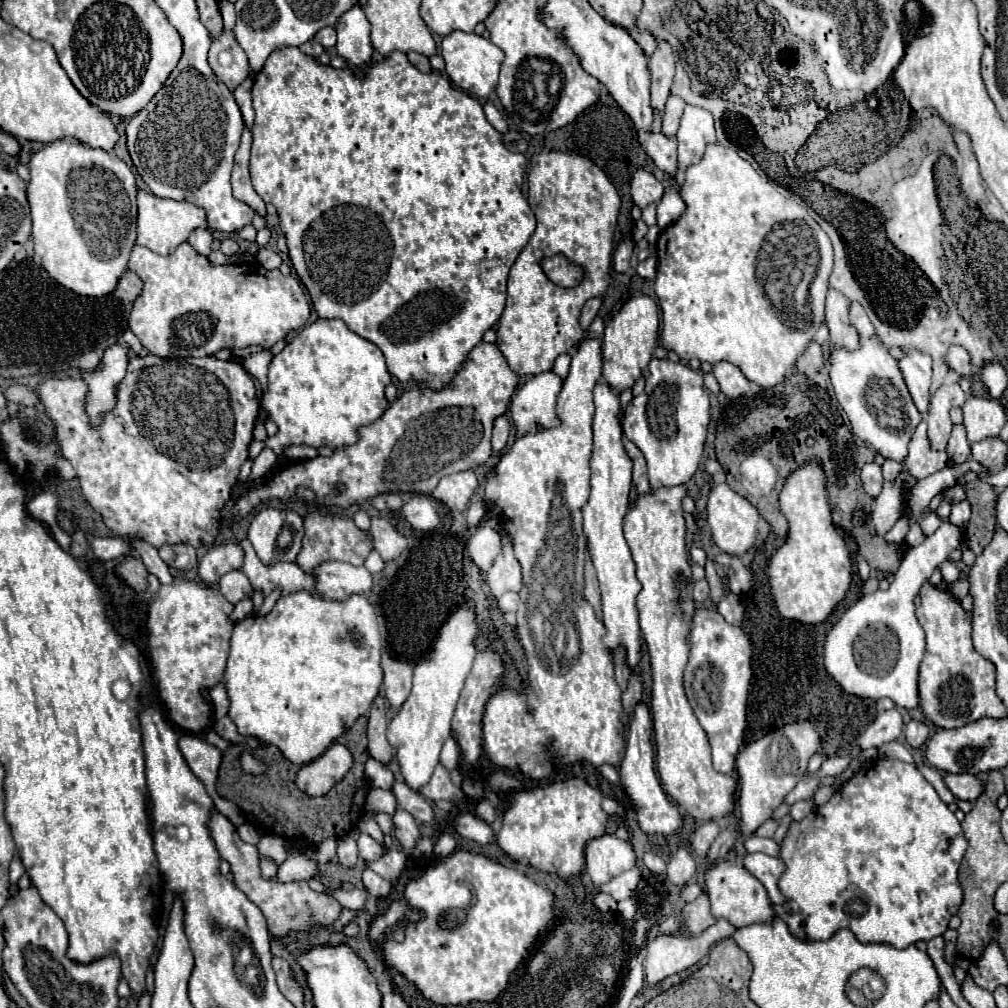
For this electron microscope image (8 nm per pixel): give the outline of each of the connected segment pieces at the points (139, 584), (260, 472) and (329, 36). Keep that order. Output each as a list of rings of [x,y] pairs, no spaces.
[[[127,556],[127,558],[121,562],[121,566],[119,566],[119,576],[121,576],[135,592],[139,592],[139,594],[149,588],[149,582],[147,582],[149,572],[147,572],[145,564],[143,564],[139,558],[135,558],[135,556]]]
[[[263,448],[261,454],[259,454],[253,461],[251,474],[247,479],[247,483],[253,483],[254,478],[257,480],[264,477],[274,465],[275,460],[277,460],[275,453],[271,452],[269,448]]]
[[[327,26],[327,28],[321,28],[315,36],[315,42],[319,42],[323,48],[333,48],[335,42],[337,42],[337,32],[333,26]]]

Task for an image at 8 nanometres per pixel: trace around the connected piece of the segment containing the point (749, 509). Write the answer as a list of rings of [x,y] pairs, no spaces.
[[[717,484],[711,494],[709,494],[709,502],[707,502],[707,522],[713,534],[713,542],[727,554],[731,556],[741,556],[743,552],[747,552],[757,536],[757,520],[759,520],[759,512],[737,492],[733,492],[727,484]]]

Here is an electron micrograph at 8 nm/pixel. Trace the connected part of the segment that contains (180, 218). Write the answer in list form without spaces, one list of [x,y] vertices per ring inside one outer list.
[[[139,190],[137,194],[137,206],[139,206],[139,218],[137,218],[137,244],[145,246],[161,256],[173,254],[175,248],[185,242],[193,228],[205,228],[205,212],[191,202],[177,202],[167,198],[157,198],[149,192]]]

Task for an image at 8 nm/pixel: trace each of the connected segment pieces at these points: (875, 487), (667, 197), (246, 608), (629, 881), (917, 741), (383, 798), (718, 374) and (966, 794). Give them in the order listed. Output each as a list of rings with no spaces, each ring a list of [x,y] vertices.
[[[873,462],[873,464],[865,464],[861,478],[863,478],[863,488],[865,488],[865,492],[875,498],[875,496],[879,494],[879,490],[881,490],[881,484],[883,484],[881,466],[875,464],[875,462]]]
[[[667,186],[661,202],[657,204],[657,226],[661,230],[667,228],[669,224],[673,224],[673,220],[677,220],[677,216],[681,216],[683,210],[685,204],[681,200],[681,194],[677,192],[677,186]]]
[[[241,600],[231,612],[231,620],[241,622],[243,618],[249,618],[251,614],[253,614],[253,600]]]
[[[633,868],[629,872],[623,872],[621,876],[613,878],[609,884],[603,884],[601,886],[601,892],[613,896],[617,902],[623,900],[623,898],[629,898],[633,894],[633,890],[637,888],[637,884],[639,884],[639,876],[641,876],[639,868]]]
[[[911,720],[907,726],[905,726],[905,740],[911,748],[921,748],[929,738],[929,728],[927,724],[923,722],[917,722],[917,720]]]
[[[375,788],[375,790],[369,792],[367,806],[373,808],[373,810],[381,810],[381,812],[393,814],[397,810],[397,800],[395,800],[395,796],[391,792],[381,790],[381,788]]]
[[[717,362],[713,366],[713,374],[721,386],[721,392],[729,398],[737,398],[749,392],[749,380],[745,374],[731,362]]]
[[[949,774],[945,778],[945,784],[955,794],[955,798],[969,802],[975,802],[985,790],[983,782],[975,774]]]

